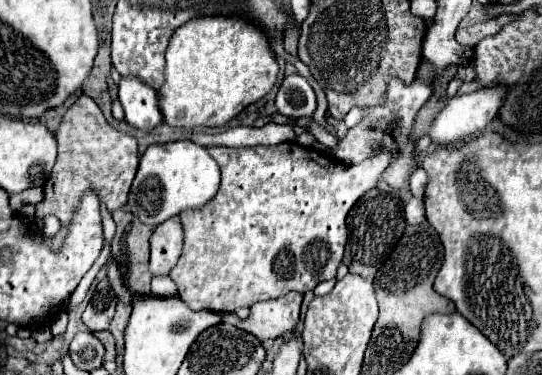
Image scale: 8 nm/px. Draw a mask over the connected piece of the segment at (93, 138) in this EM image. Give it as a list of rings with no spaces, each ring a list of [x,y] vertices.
[[[81,95],[67,109],[67,113],[59,123],[59,129],[55,131],[55,139],[59,155],[45,183],[43,201],[35,205],[35,217],[55,215],[61,219],[63,229],[59,231],[59,237],[55,237],[57,241],[53,241],[53,247],[57,249],[59,239],[65,237],[65,225],[71,219],[71,213],[75,211],[75,205],[83,195],[83,191],[95,189],[99,193],[99,199],[107,205],[109,211],[115,211],[127,203],[129,189],[139,165],[139,153],[137,141],[131,135],[113,129],[105,121],[97,103],[87,95]]]

